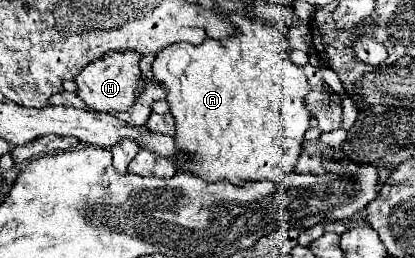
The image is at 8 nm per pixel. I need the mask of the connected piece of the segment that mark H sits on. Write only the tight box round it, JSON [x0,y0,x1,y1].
[75,49,141,113]

